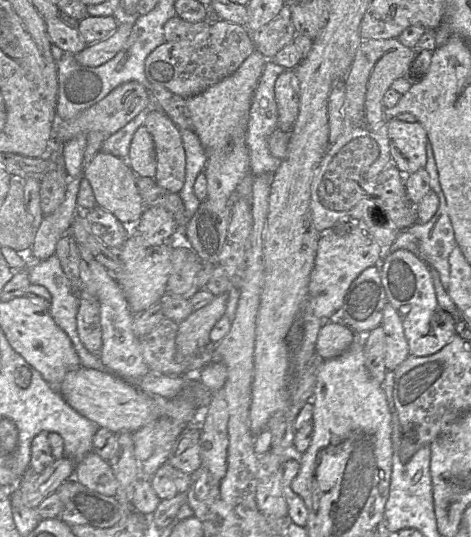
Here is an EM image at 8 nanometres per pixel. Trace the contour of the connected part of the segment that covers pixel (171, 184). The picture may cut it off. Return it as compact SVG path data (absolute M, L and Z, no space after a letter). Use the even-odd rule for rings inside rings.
M161 110L151 111L143 125L151 134L155 145L155 182L169 192L179 193L185 182L186 170L186 154L180 129Z

